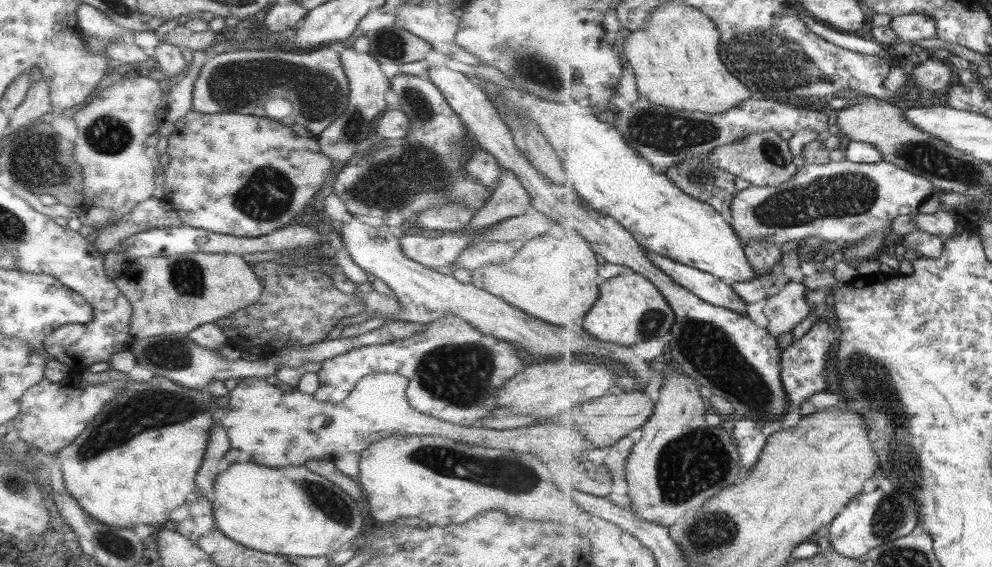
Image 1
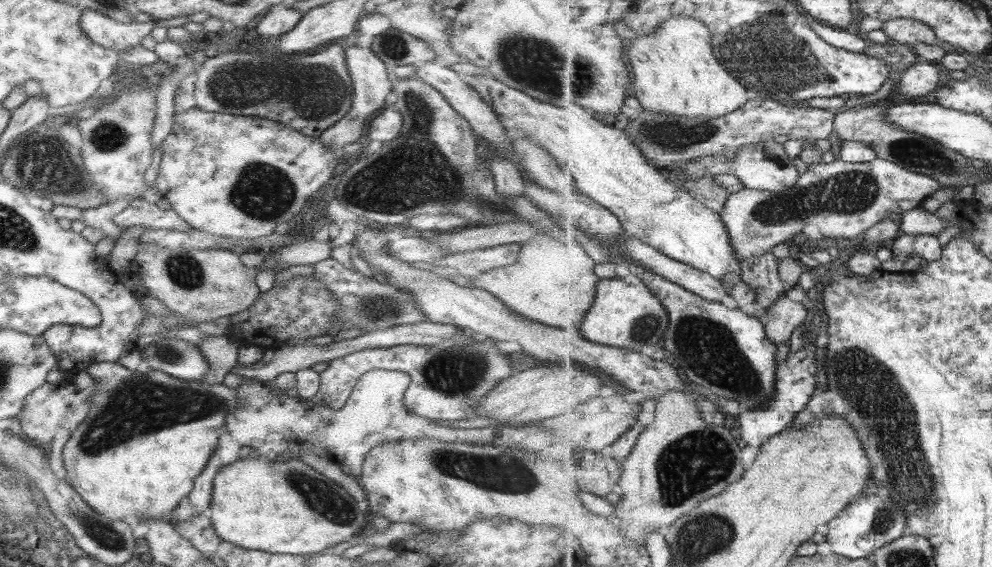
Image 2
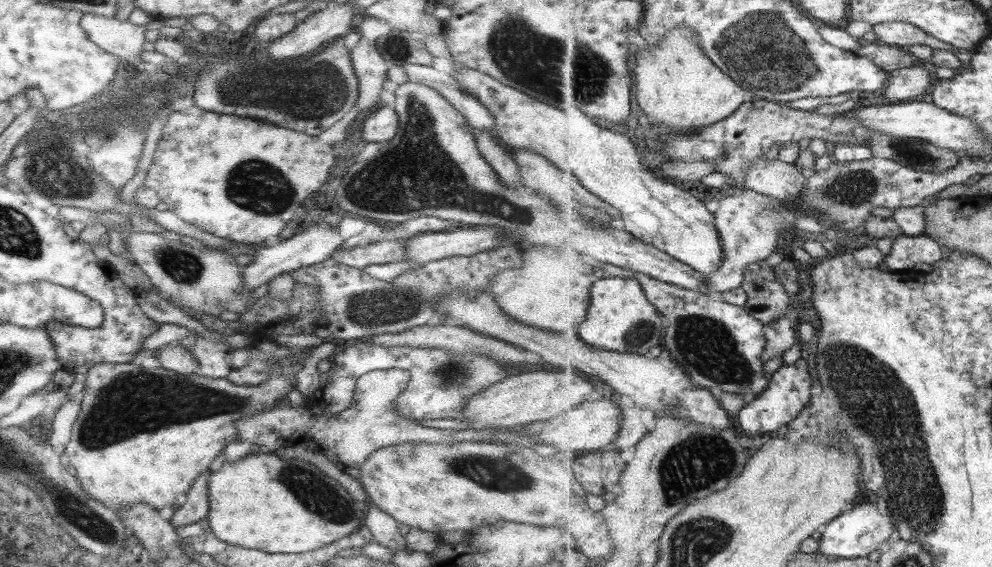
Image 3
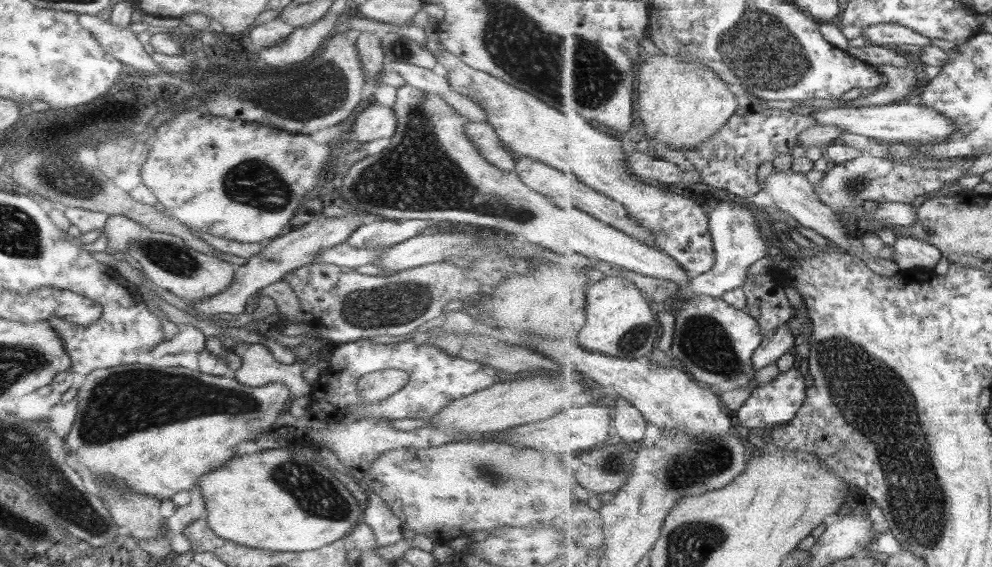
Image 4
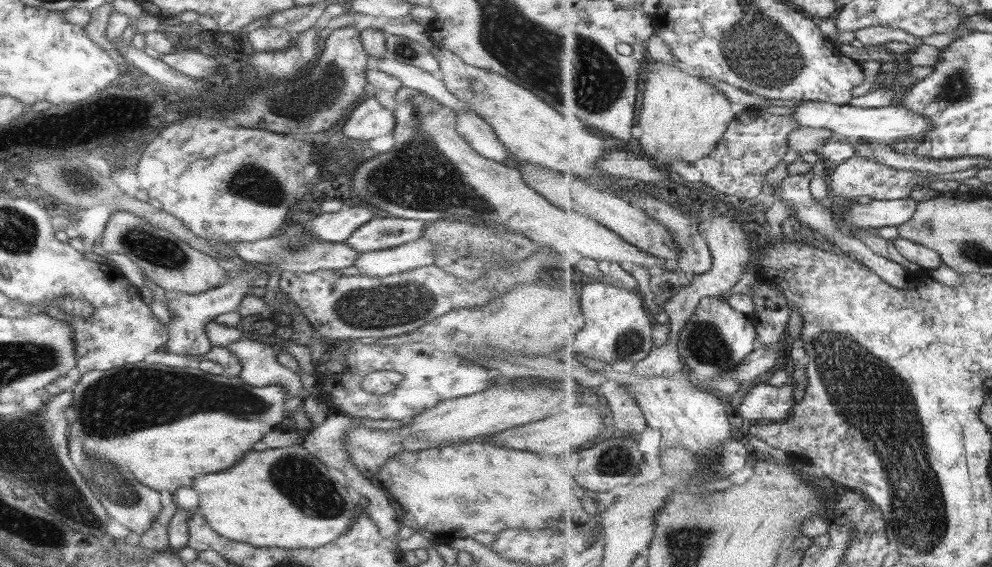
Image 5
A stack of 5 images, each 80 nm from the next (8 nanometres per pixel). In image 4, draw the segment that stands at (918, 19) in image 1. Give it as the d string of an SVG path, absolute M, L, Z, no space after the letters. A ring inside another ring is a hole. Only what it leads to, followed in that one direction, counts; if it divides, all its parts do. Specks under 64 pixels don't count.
M881 24L865 27L862 34L866 44L877 46L901 46L901 44L914 44L926 47L931 45L931 38L927 38L911 28L895 24Z

